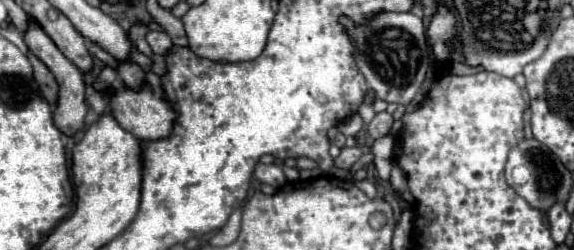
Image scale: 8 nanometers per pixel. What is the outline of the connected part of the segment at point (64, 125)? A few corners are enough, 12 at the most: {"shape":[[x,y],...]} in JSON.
{"shape":[[31,21],[27,47],[59,85],[55,127],[85,129],[85,81],[47,33]]}

